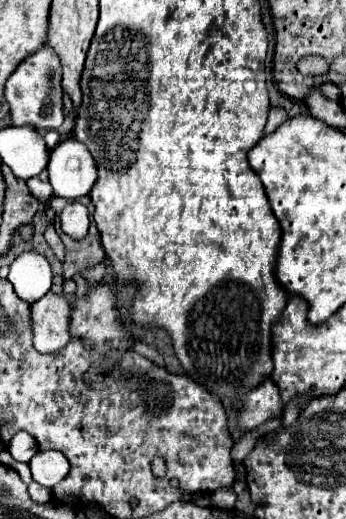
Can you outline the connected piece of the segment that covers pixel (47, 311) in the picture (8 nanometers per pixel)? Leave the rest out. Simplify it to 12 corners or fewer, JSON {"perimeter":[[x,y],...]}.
{"perimeter":[[48,291],[32,303],[34,347],[56,353],[72,341],[72,307]]}

